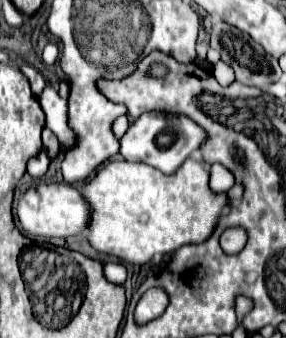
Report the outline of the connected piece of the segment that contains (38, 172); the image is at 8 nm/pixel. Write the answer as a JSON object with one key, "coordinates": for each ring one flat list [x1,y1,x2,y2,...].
{"coordinates":[[43,149,43,153,41,153,39,157,35,157,35,159,31,159,31,161,27,163,27,173,29,173,33,179,41,179,41,177,47,173,47,167,49,167,49,159,47,159,45,149]]}

